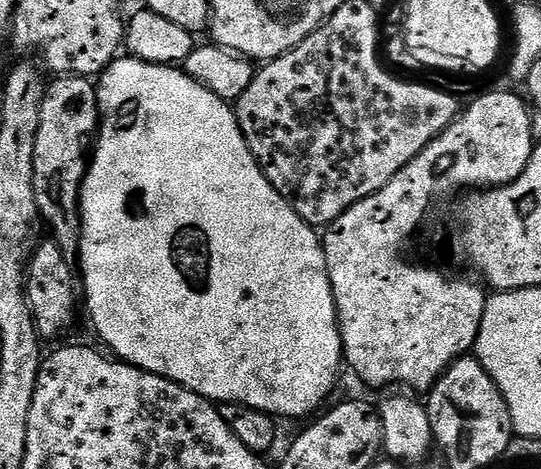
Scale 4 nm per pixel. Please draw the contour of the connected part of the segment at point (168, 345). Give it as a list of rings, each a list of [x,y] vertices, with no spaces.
[[[131,54],[121,55],[100,73],[96,97],[100,107],[100,126],[88,161],[88,173],[80,187],[78,276],[82,281],[83,303],[84,300],[88,303],[88,316],[105,344],[103,347],[125,364],[172,380],[217,405],[245,404],[273,418],[311,417],[317,411],[315,408],[331,394],[344,359],[321,233],[307,224],[292,209],[290,202],[270,186],[238,126],[233,105],[218,98],[179,67],[151,64]]]

